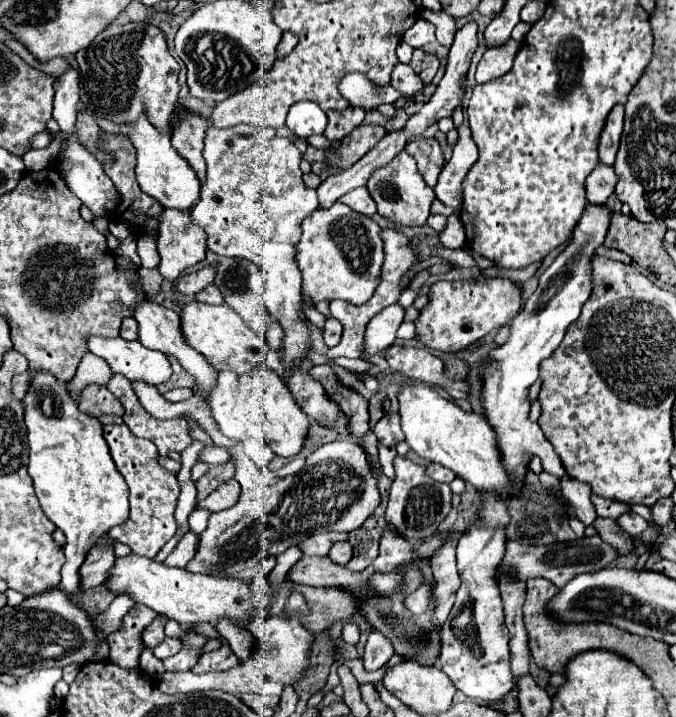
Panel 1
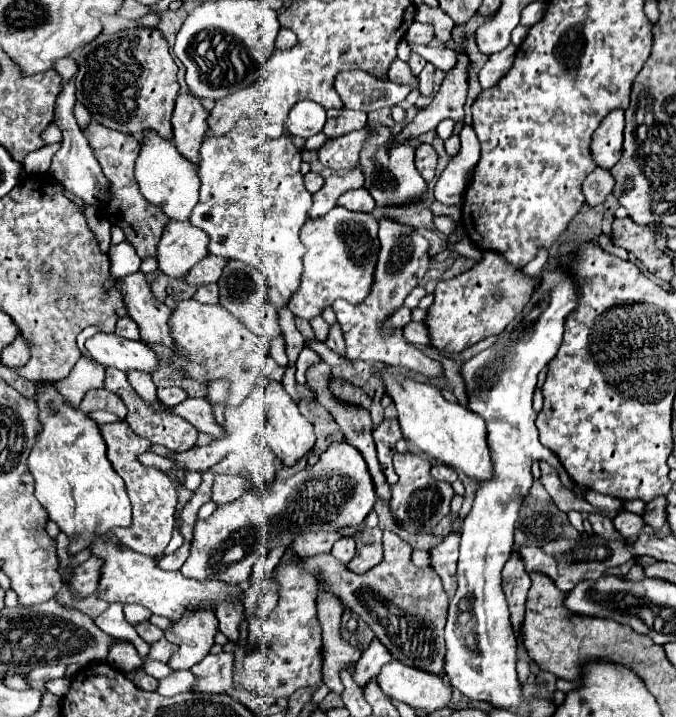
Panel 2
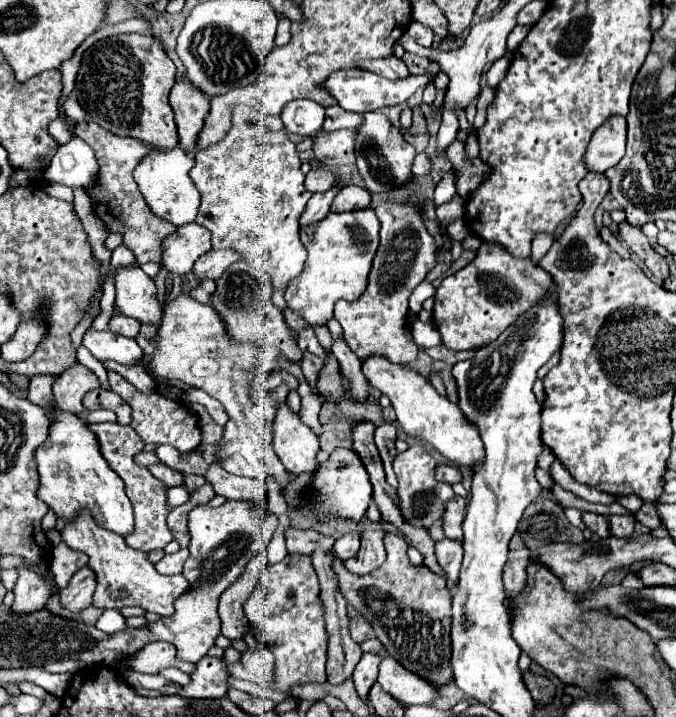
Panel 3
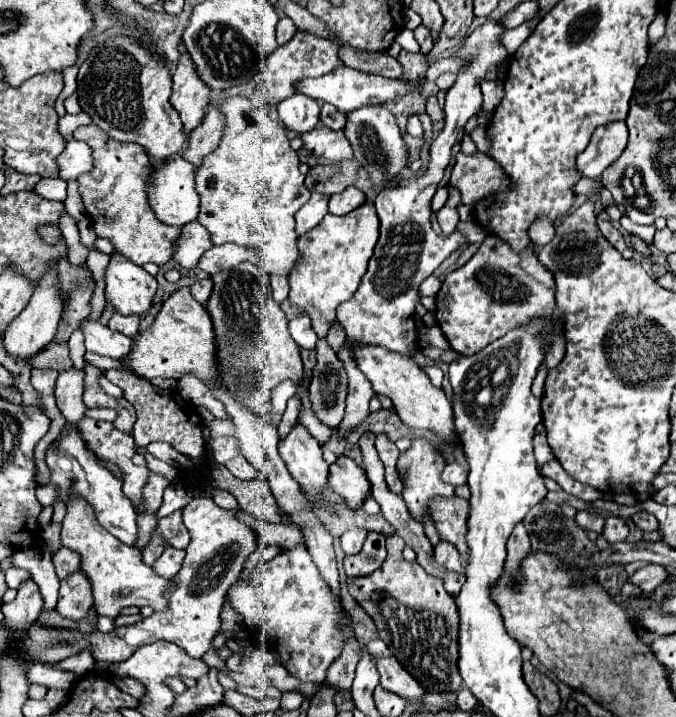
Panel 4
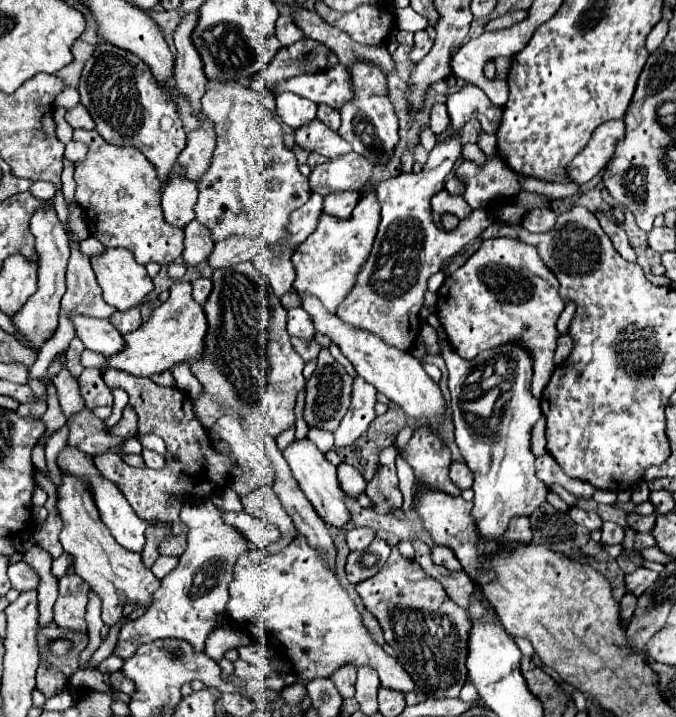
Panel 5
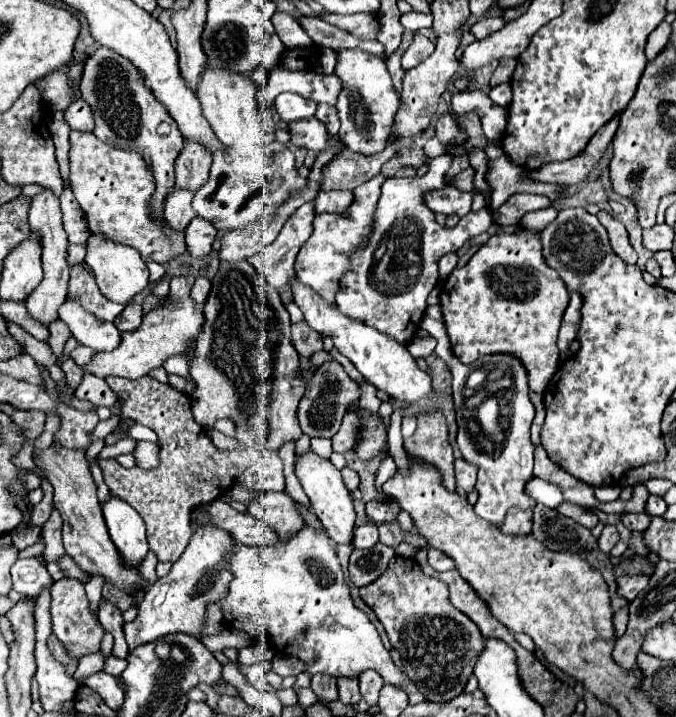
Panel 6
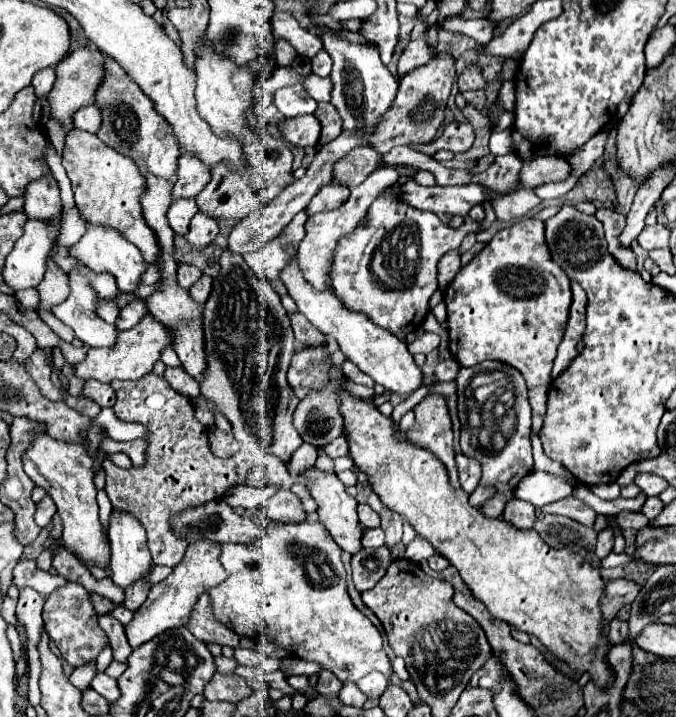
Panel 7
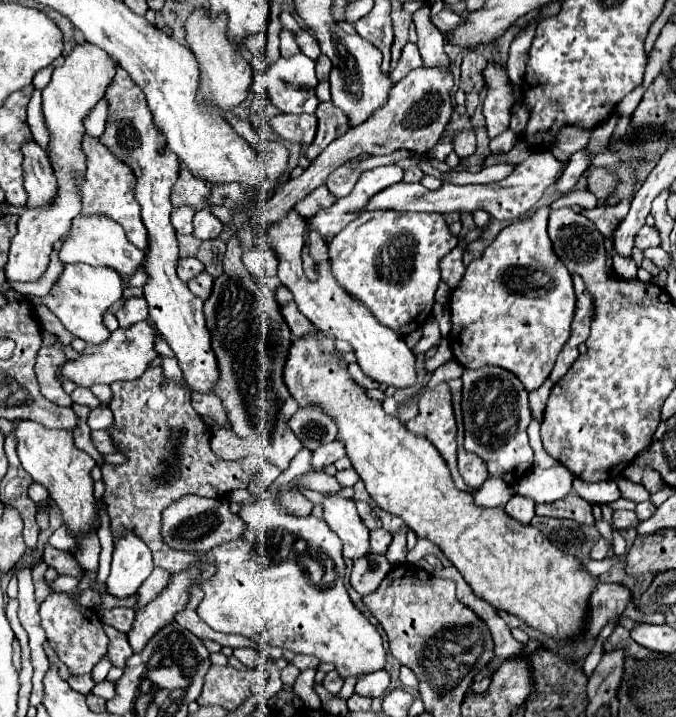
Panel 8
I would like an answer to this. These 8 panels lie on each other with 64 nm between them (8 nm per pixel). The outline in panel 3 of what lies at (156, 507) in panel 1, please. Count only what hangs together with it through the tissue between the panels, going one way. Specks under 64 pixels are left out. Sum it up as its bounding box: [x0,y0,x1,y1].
[88,422,172,552]

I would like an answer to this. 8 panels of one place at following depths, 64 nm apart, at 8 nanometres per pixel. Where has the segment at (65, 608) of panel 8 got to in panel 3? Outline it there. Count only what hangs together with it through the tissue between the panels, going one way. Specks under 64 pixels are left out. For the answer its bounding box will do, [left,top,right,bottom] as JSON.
[60,566,96,612]

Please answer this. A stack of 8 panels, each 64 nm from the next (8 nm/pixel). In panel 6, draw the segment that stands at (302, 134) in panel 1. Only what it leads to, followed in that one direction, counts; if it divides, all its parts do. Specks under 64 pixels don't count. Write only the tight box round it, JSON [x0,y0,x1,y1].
[274,92,316,122]

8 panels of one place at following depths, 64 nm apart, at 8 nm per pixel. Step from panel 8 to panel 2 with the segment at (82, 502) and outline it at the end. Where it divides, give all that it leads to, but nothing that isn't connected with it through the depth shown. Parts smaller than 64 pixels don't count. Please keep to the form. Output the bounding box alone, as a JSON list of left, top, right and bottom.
[90,532,240,620]

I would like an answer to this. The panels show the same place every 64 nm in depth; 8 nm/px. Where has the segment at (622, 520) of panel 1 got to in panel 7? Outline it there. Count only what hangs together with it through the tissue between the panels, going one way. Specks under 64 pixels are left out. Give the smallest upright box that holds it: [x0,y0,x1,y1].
[596,528,614,558]

